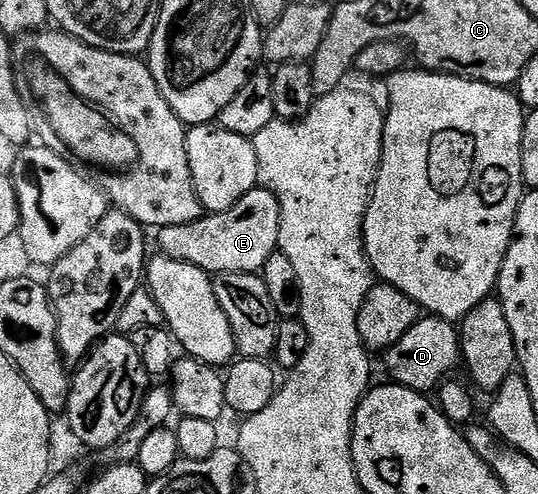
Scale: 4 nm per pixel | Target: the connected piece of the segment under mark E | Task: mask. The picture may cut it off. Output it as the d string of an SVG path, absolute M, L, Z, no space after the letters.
M255 187L235 202L231 210L202 214L195 222L183 226L167 226L156 233L160 255L173 260L199 266L210 274L223 272L260 273L267 258L278 251L281 211L279 202L271 190Z

